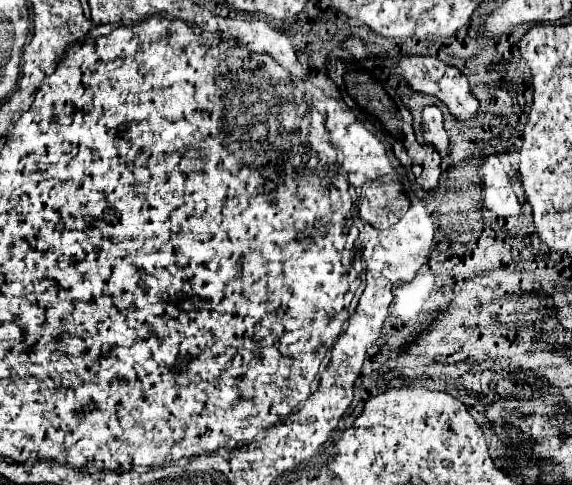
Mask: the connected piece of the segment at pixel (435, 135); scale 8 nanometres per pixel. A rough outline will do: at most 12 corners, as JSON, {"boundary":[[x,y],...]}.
{"boundary":[[435,106],[423,110],[423,138],[445,152],[449,136],[442,111]]}

